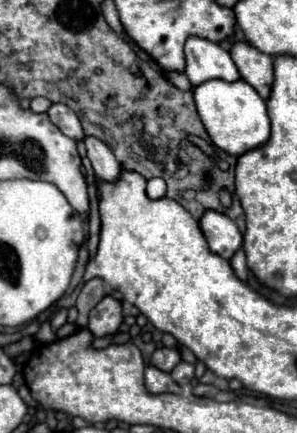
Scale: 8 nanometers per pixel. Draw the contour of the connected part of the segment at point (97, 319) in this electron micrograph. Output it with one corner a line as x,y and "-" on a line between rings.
106,293
102,301
90,311
88,329
96,337
104,337
104,335
116,333
120,323
122,323
122,301

